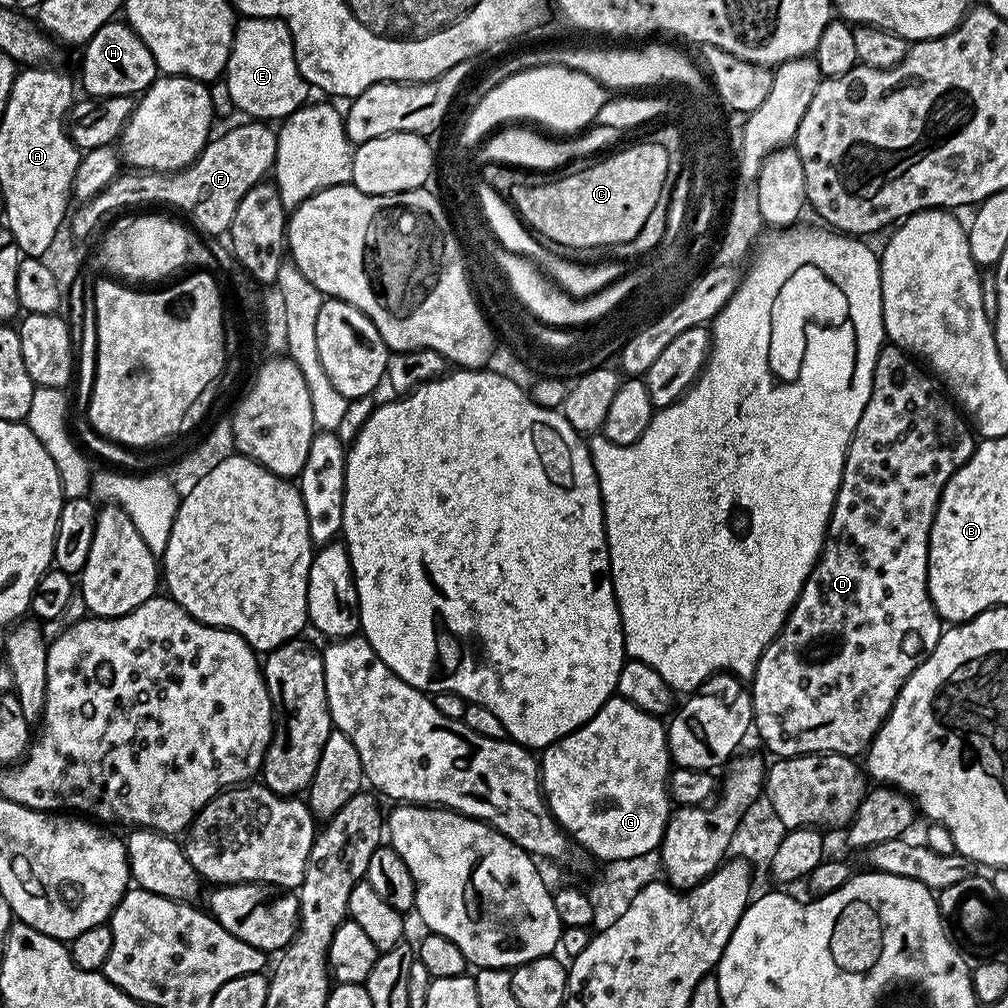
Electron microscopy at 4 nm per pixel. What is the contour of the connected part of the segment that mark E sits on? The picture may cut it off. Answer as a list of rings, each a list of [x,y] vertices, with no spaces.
[[[245,16],[237,23],[234,42],[228,59],[226,83],[230,90],[233,109],[245,112],[245,117],[256,122],[283,122],[301,107],[309,103],[310,85],[298,70],[298,62],[292,45],[292,35],[286,21],[274,16]]]

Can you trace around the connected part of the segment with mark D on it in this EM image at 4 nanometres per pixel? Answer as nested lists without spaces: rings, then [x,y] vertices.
[[[885,343],[878,354],[878,362],[874,366],[874,382],[870,390],[870,402],[866,402],[866,410],[862,414],[862,418],[858,418],[858,426],[854,430],[852,441],[848,447],[846,462],[842,470],[842,482],[826,530],[824,549],[821,550],[820,557],[816,560],[810,578],[806,578],[806,586],[802,586],[802,590],[798,594],[798,602],[790,610],[782,630],[772,639],[770,646],[766,646],[756,667],[756,672],[750,677],[754,732],[760,735],[761,742],[773,752],[771,754],[773,757],[787,758],[833,752],[856,758],[859,757],[859,752],[860,755],[867,753],[882,722],[890,714],[906,678],[910,678],[910,674],[914,674],[914,670],[918,670],[918,666],[930,655],[934,646],[938,646],[942,621],[934,610],[934,602],[928,593],[930,526],[934,522],[934,514],[938,510],[938,502],[946,482],[950,482],[953,474],[966,463],[978,443],[969,421],[961,415],[957,405],[946,396],[944,400],[943,395],[945,396],[945,393],[938,387],[937,381],[913,357],[901,352],[895,344]]]

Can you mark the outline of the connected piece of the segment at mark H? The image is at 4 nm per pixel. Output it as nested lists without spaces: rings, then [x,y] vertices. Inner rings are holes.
[[[113,22],[102,26],[94,38],[83,45],[84,61],[80,64],[80,80],[89,97],[131,96],[144,93],[158,77],[158,69],[154,62],[154,54],[134,34],[134,30],[126,22]]]

